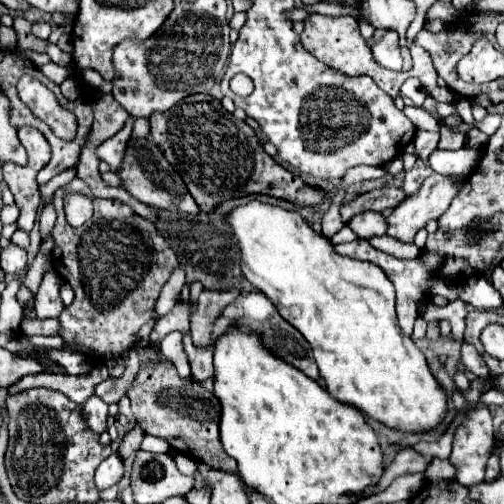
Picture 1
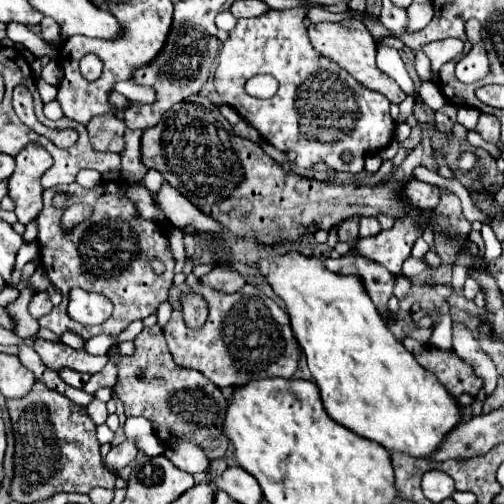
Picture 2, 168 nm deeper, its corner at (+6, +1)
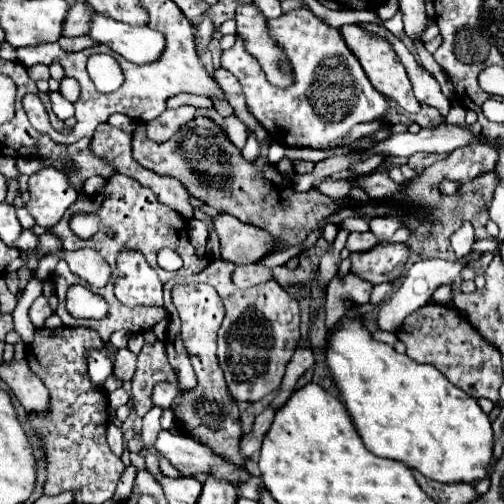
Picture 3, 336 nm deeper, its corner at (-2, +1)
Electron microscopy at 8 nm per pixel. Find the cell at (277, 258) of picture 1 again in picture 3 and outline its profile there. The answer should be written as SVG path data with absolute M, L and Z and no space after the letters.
M342 317L342 329L328 339L326 359L338 397L346 405L364 445L374 455L400 461L406 467L420 471L424 477L440 483L478 483L488 477L490 465L494 463L492 423L476 399L452 385L438 369L432 365L420 365L408 355L398 355L390 345L376 343L362 325L360 317Z

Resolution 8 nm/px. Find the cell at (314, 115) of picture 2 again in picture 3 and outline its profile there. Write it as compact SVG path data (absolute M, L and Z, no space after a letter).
M306 7L284 13L280 19L270 19L268 25L272 37L290 59L296 77L294 85L288 89L270 85L260 65L256 65L256 61L248 57L244 45L240 45L240 39L236 39L232 49L222 53L222 67L240 81L250 113L278 143L284 147L326 151L330 147L340 147L342 137L354 125L376 121L386 113L390 101L372 87L360 61L346 47L340 29L330 27Z

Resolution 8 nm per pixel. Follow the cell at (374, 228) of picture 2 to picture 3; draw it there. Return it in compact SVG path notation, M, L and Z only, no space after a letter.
M386 215L386 217L372 217L370 219L370 231L378 237L380 243L386 243L400 227L404 227L404 223L398 217Z

